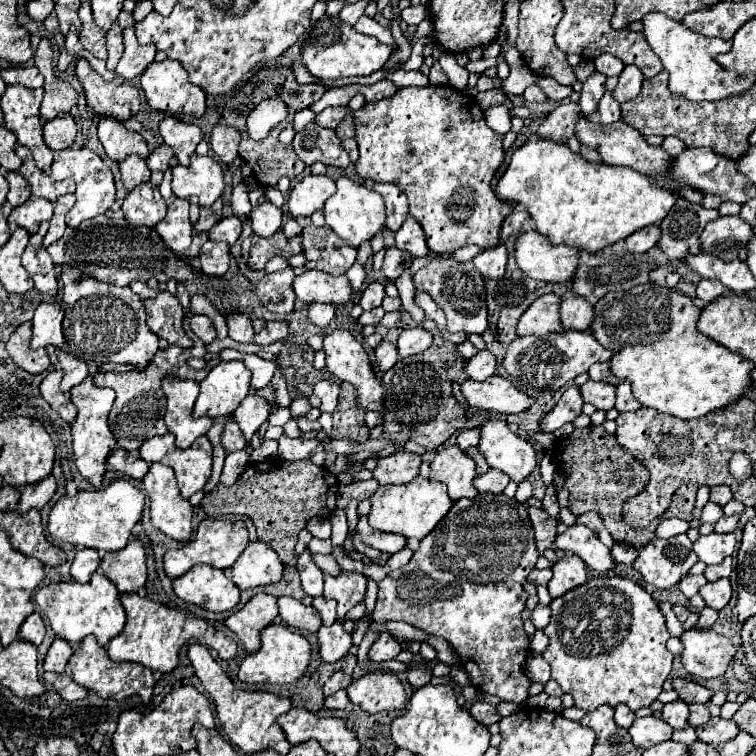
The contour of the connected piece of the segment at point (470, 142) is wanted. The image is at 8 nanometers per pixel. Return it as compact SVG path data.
M425 86L425 88L401 88L397 90L391 98L385 98L385 100L379 100L379 102L367 102L359 112L353 112L355 116L355 128L357 128L357 144L359 144L359 160L355 164L357 168L357 174L361 178L371 178L373 182L389 182L389 184L395 184L399 186L407 198L409 198L409 212L413 218L417 218L425 230L425 236L427 236L427 246L431 252L435 254L447 254L447 252L453 252L461 246L467 246L467 244L477 244L479 248L493 248L499 244L499 230L501 230L501 220L511 212L511 204L499 200L495 196L495 192L491 190L491 180L493 180L493 174L497 172L497 168L503 164L503 136L493 132L487 124L485 124L485 116L483 116L483 110L479 108L477 100L465 92L459 92L457 88L451 88L451 86Z

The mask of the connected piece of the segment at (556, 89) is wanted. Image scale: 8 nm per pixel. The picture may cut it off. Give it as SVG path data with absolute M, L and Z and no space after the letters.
M548 76L540 77L537 84L548 98L555 101L565 99L573 93L573 89L570 86L560 85L556 80Z

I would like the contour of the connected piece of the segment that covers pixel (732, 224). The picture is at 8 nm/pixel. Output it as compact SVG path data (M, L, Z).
M719 216L703 228L699 236L701 252L731 262L739 256L739 250L745 248L749 236L753 236L753 230L739 216Z

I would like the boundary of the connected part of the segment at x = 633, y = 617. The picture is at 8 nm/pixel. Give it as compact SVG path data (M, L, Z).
M621 576L589 578L585 584L555 598L549 608L551 622L543 630L549 638L549 646L543 650L543 658L551 666L551 678L563 688L563 692L573 696L577 708L593 712L601 704L627 704L631 710L637 710L657 700L663 682L671 672L673 654L665 648L671 634L657 602L645 588Z

